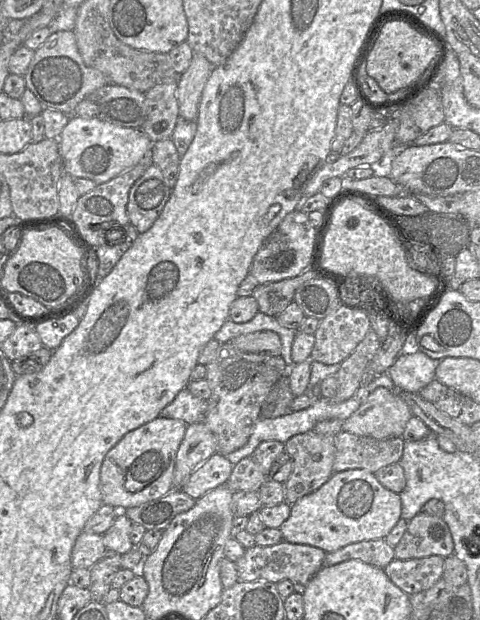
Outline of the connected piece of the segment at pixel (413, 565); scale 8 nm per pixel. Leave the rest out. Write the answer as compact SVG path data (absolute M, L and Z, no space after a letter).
M444 558L393 559L385 568L388 578L403 592L413 595L427 590L443 578Z

